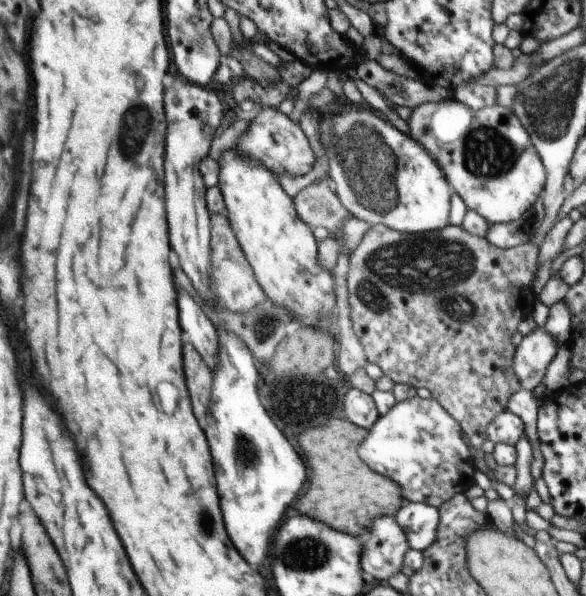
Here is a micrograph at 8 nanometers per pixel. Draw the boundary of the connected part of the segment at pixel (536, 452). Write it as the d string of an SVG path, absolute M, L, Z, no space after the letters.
M519 390L516 394L510 396L508 400L508 411L513 412L524 423L526 438L532 446L532 464L530 472L532 478L540 477L542 474L543 460L540 450L540 441L537 433L537 416L538 410L544 401L544 397L536 396L534 390Z

